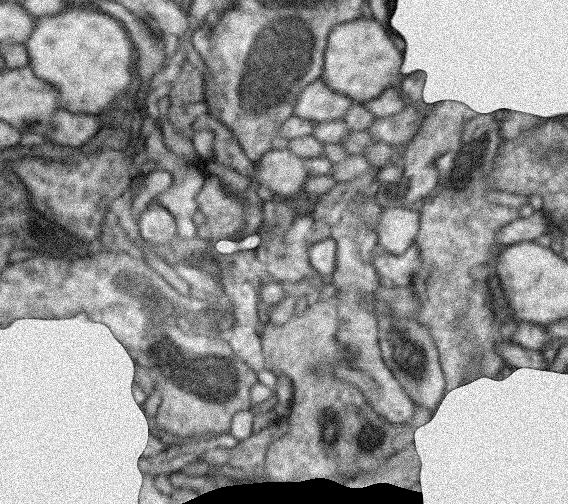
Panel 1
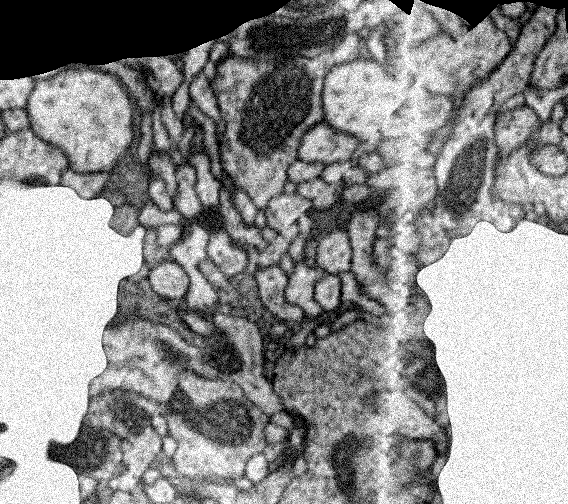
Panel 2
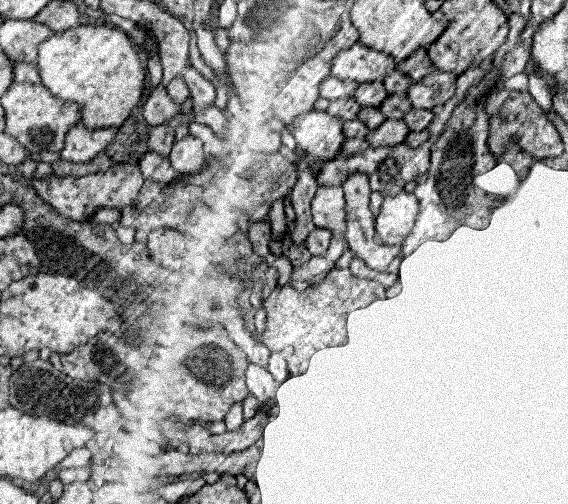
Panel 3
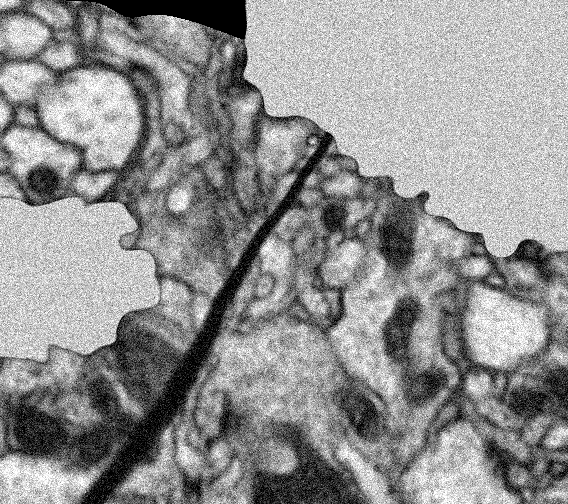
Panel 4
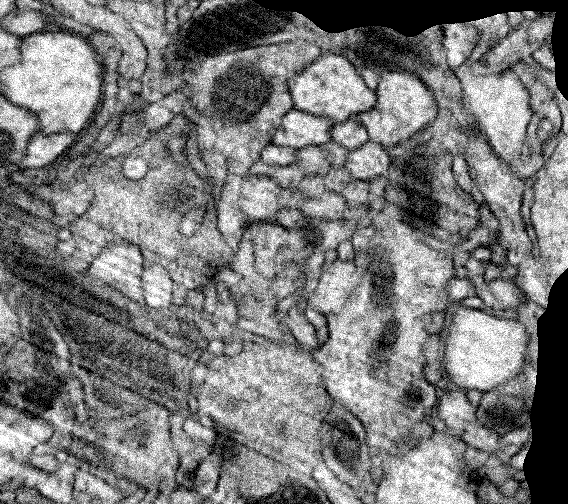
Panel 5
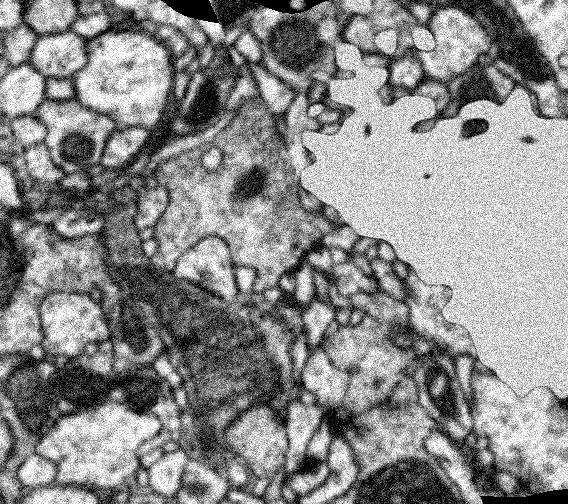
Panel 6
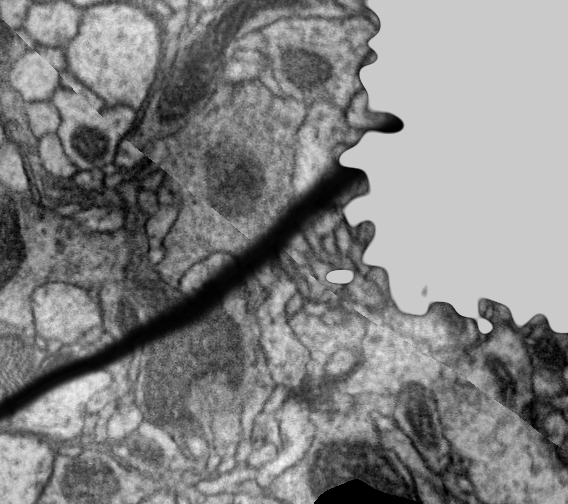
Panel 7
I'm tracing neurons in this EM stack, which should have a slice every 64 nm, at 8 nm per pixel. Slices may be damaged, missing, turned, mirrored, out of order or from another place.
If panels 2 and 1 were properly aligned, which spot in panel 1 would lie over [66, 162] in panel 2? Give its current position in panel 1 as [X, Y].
[64, 102]

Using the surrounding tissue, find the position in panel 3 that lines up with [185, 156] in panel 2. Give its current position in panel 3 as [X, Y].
[190, 119]

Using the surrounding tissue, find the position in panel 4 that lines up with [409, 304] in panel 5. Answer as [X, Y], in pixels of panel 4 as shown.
[427, 281]

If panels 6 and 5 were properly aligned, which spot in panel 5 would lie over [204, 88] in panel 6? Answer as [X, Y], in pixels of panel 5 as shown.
[134, 99]

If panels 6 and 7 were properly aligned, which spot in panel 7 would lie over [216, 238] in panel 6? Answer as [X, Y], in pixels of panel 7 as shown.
[227, 252]

